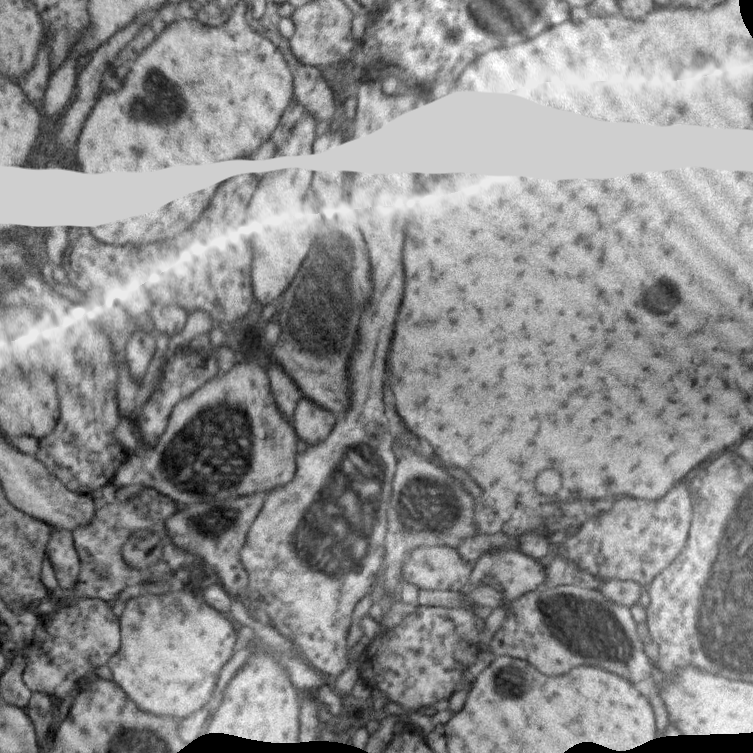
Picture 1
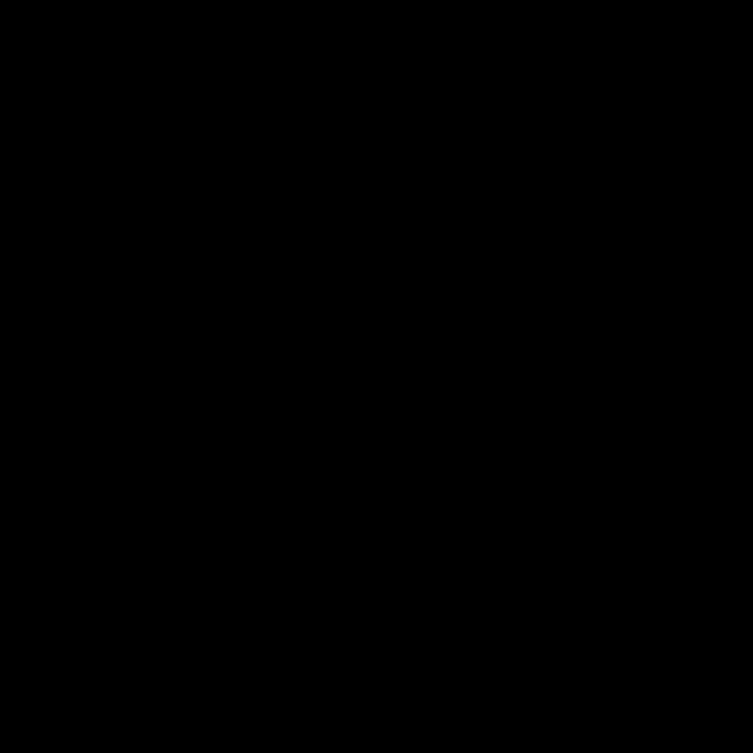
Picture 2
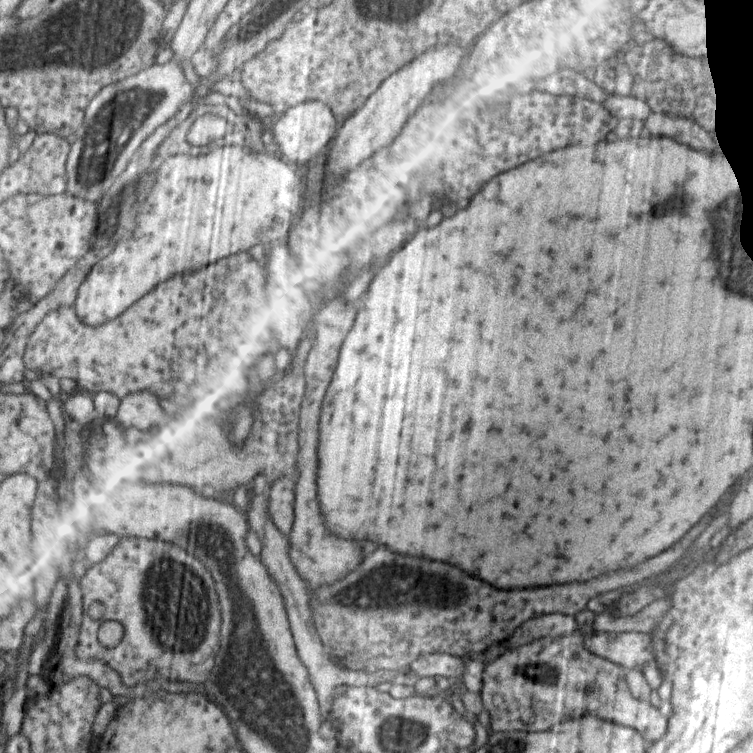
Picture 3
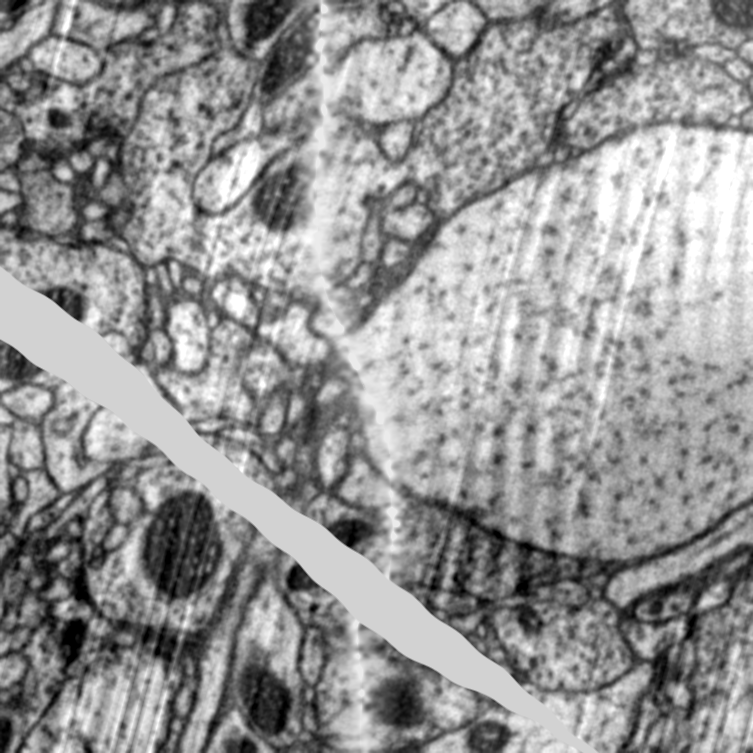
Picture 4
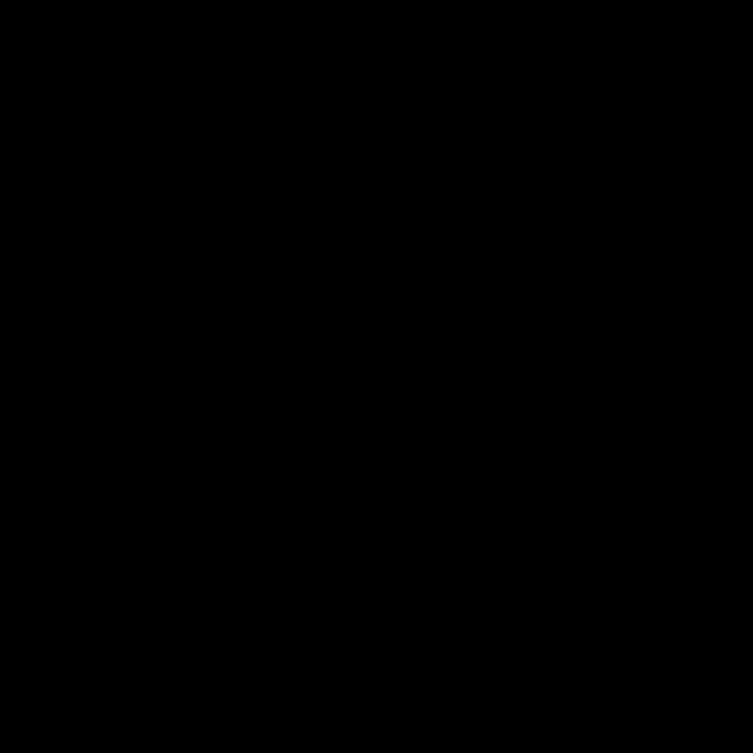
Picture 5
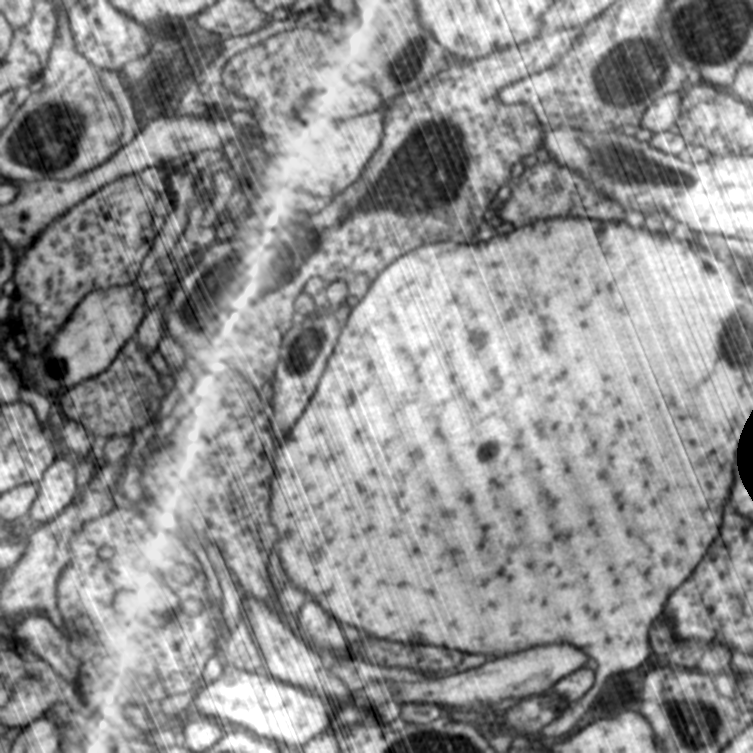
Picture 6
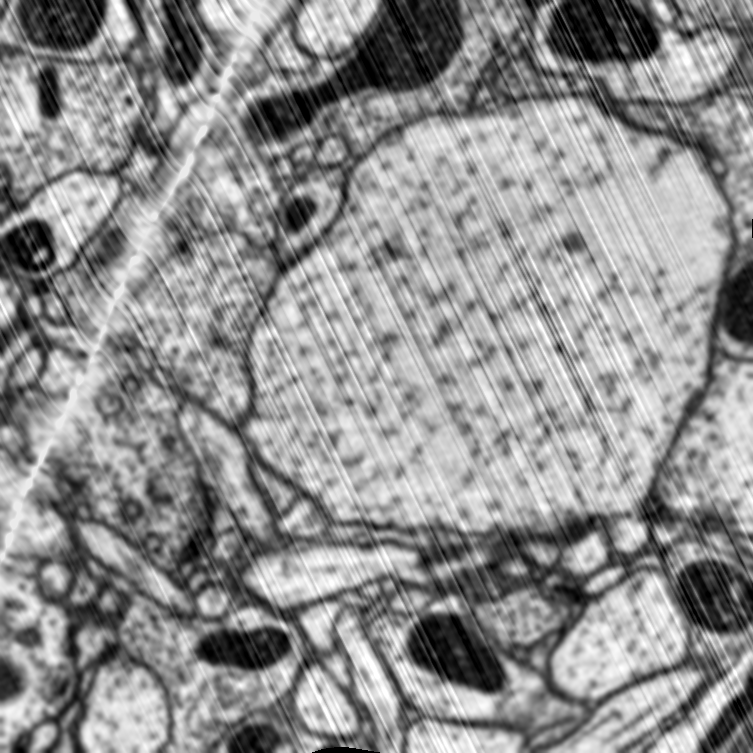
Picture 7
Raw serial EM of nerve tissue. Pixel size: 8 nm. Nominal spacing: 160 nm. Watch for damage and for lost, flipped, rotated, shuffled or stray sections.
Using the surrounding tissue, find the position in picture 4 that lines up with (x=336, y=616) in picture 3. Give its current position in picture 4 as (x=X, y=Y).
(x=372, y=551)

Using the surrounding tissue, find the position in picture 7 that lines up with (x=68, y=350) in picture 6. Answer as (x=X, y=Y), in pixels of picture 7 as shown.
(x=62, y=232)

